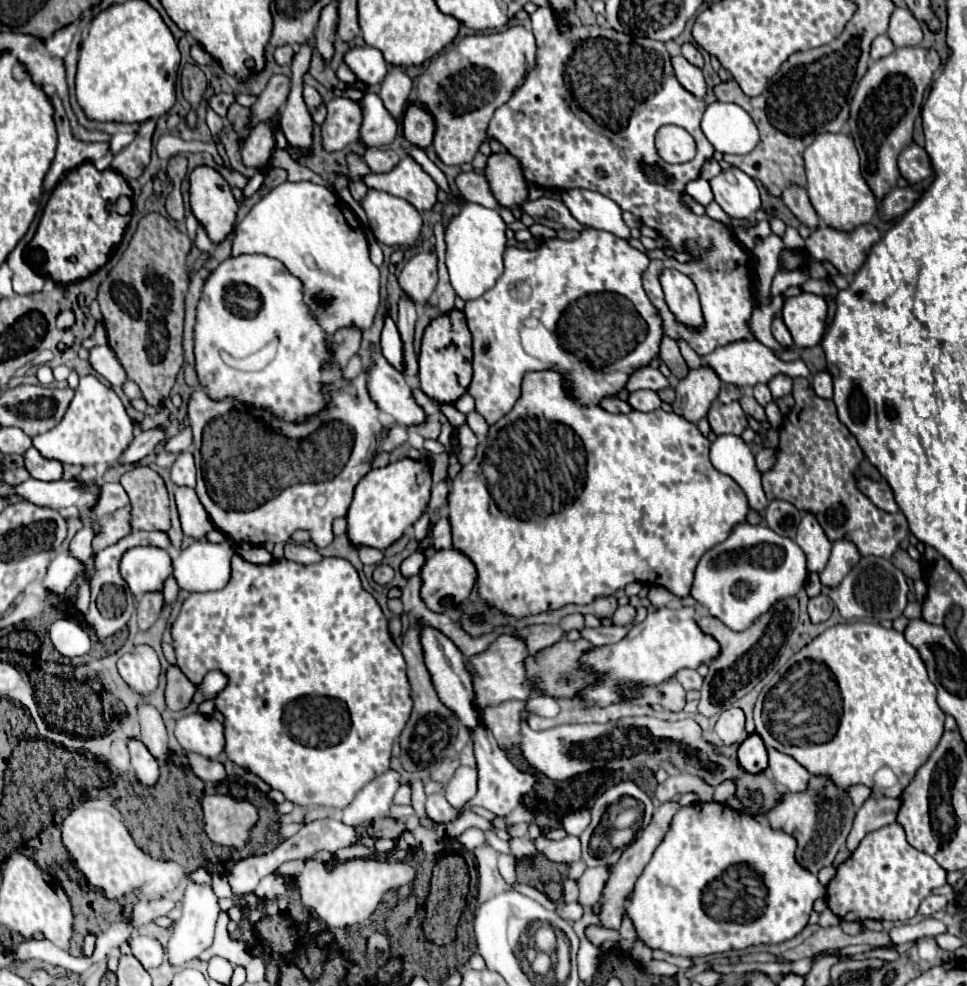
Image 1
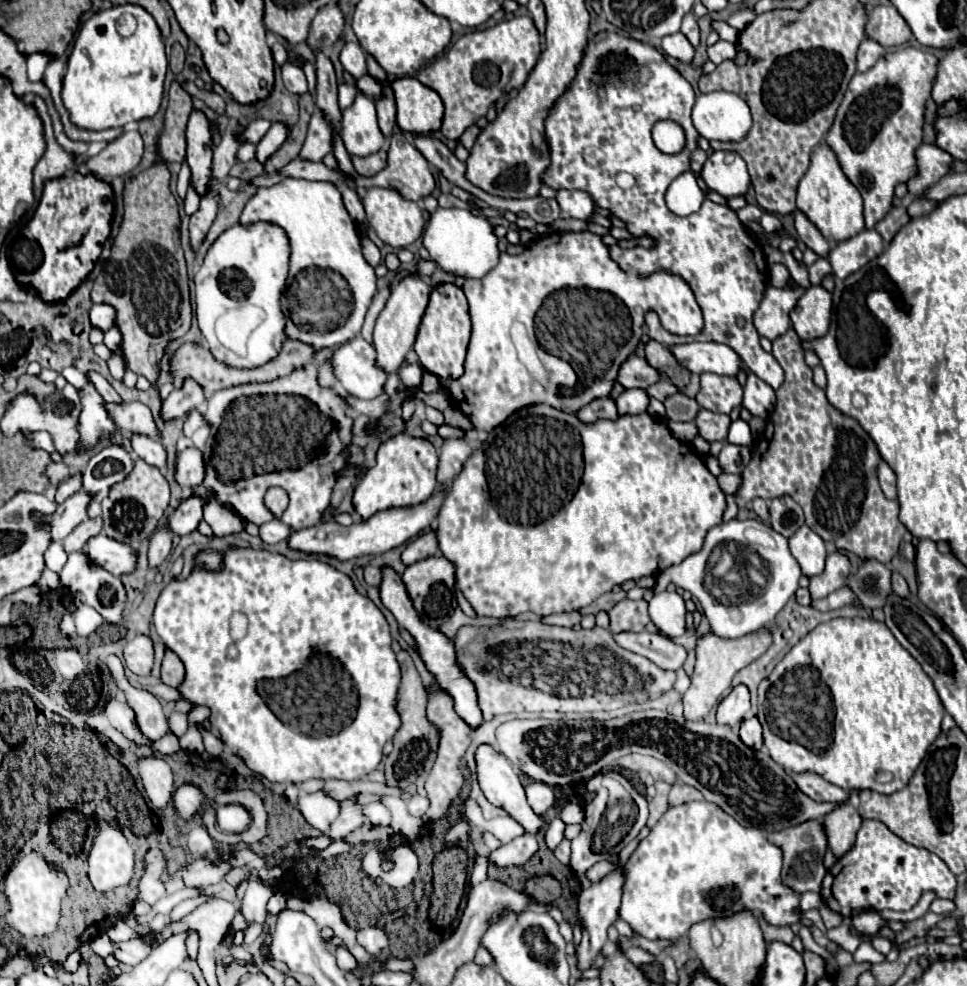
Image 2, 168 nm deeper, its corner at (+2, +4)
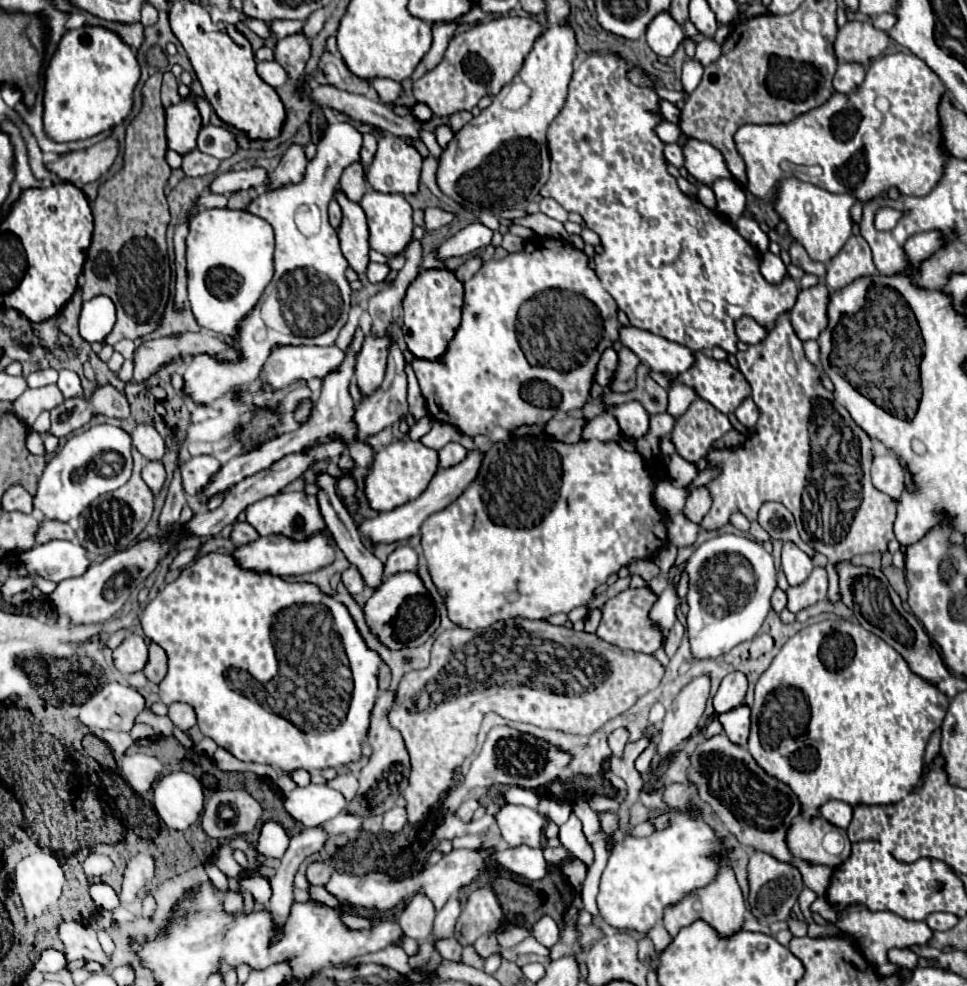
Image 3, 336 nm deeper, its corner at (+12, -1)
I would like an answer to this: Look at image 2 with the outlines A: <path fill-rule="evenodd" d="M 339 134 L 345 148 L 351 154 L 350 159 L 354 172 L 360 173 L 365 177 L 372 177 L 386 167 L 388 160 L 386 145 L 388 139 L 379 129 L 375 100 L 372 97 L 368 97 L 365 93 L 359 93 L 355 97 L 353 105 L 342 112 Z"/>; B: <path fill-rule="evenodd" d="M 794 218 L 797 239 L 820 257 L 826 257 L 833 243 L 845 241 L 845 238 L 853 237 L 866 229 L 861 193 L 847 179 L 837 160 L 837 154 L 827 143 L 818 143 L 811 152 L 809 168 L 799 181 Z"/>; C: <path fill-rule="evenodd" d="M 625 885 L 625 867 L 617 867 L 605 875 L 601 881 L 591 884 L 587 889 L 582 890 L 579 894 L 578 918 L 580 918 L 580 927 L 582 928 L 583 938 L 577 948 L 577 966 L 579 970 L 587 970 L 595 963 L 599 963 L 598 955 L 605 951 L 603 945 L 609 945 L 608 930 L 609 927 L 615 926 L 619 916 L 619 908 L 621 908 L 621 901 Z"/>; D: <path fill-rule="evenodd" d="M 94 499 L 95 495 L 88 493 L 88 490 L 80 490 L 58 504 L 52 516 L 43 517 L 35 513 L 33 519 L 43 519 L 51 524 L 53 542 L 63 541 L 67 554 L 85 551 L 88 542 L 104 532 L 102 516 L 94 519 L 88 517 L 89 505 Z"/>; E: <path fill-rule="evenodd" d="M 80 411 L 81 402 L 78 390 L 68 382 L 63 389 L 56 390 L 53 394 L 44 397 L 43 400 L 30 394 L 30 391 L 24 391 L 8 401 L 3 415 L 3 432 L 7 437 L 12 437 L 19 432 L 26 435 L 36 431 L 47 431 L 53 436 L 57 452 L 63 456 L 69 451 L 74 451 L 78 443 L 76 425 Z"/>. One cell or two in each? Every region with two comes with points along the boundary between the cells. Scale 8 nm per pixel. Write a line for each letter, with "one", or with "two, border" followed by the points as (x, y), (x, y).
A: two, border (385, 147), (368, 155), (351, 155)
B: two, border (796, 208), (814, 225), (832, 243)
C: one
D: two, border (90, 518), (83, 520), (63, 541)
E: one

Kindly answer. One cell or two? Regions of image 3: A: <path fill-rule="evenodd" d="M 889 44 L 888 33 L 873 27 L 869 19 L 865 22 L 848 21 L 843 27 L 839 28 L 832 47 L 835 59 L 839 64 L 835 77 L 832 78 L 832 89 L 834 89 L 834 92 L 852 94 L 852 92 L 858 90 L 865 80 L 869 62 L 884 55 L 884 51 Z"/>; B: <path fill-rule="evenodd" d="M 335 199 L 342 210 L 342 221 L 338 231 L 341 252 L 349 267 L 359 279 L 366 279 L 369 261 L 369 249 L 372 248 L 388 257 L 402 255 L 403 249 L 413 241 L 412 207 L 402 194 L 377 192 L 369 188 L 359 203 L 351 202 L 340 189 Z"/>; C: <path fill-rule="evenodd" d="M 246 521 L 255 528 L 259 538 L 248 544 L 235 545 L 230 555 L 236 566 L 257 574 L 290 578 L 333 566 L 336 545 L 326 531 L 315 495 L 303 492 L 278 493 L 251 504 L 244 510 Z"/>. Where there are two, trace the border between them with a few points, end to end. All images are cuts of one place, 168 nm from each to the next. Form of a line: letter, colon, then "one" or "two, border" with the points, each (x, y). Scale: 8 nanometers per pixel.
A: two, border (839, 64), (842, 62), (855, 62), (866, 67)
B: two, border (359, 203), (366, 220), (368, 245), (370, 247)
C: two, border (326, 532), (317, 533), (303, 541), (292, 540), (280, 533), (259, 537)

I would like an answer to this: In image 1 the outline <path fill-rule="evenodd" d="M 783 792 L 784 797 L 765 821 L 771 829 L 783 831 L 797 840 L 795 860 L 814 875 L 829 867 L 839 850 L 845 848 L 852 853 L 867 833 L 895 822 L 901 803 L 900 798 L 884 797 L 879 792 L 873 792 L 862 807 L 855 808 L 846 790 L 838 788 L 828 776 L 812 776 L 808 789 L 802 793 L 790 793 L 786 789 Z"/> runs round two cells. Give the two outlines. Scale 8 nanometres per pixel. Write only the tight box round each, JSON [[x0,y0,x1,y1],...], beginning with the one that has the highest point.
[[765,776,858,875],[844,792,900,853]]

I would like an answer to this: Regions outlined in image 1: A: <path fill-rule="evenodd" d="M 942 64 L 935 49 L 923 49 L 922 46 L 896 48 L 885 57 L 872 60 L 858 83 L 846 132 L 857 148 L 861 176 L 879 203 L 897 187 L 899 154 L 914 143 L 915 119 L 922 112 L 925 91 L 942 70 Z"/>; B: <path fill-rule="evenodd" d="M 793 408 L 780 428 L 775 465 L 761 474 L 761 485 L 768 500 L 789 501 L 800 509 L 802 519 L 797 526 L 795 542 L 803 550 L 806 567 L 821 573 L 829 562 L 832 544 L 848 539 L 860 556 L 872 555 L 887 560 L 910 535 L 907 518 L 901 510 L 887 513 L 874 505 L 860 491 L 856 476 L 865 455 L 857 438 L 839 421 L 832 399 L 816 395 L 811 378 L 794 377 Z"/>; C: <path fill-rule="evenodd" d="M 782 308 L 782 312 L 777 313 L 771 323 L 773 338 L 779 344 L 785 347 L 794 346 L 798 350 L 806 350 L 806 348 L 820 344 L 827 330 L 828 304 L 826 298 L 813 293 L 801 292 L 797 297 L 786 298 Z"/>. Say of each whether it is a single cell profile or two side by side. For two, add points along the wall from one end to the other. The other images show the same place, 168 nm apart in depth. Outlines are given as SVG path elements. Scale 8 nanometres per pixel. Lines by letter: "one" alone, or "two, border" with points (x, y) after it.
A: one
B: two, border (803, 513), (807, 511), (814, 516), (825, 536), (832, 543)
C: two, border (781, 313), (782, 321), (790, 333), (794, 345)

